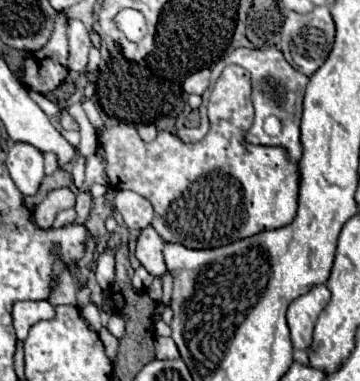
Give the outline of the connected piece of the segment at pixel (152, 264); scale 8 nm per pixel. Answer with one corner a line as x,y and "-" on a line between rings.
152,226
144,228
136,242
134,256
154,278
162,278
166,274
166,266
164,266
164,258
162,258
162,244
164,244
164,240
156,234
156,230

